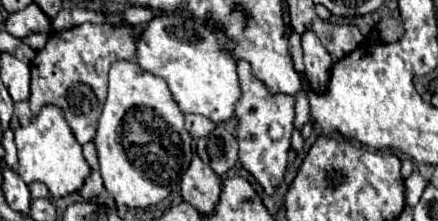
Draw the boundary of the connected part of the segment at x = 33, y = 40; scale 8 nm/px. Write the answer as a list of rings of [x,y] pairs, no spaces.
[[[34,33],[34,35],[28,35],[26,39],[22,39],[26,45],[30,45],[34,51],[40,51],[44,45],[46,45],[46,41],[48,41],[48,35],[44,35],[44,33]]]

